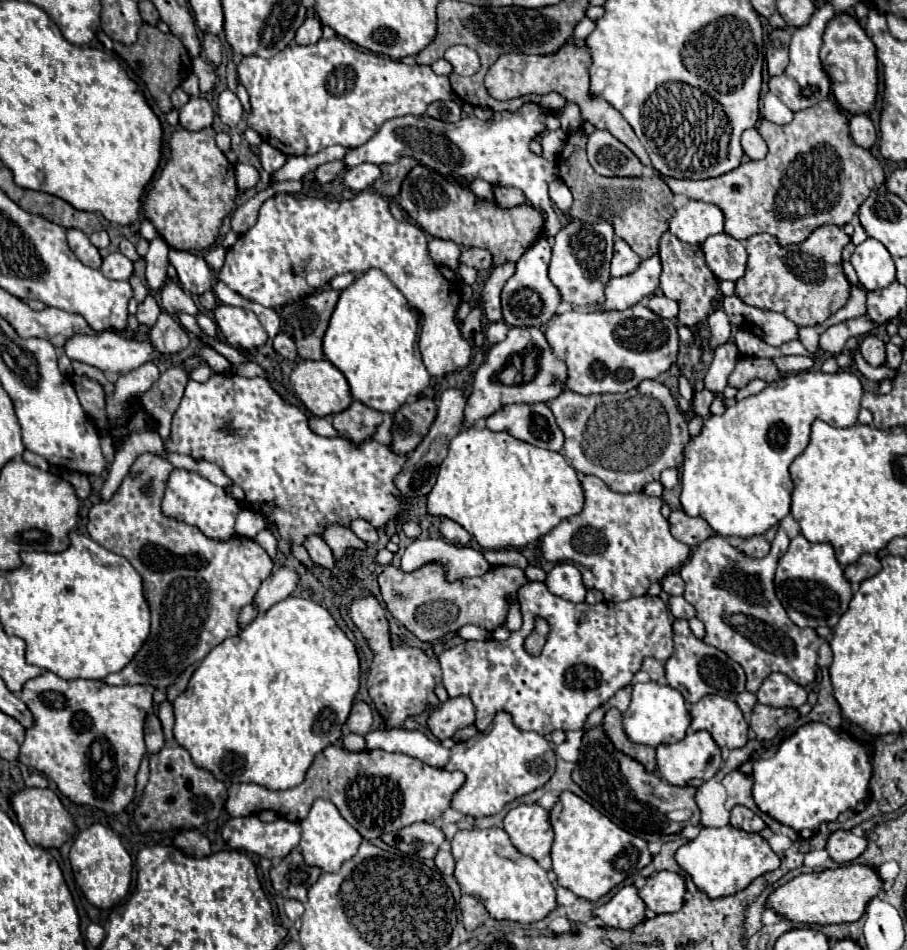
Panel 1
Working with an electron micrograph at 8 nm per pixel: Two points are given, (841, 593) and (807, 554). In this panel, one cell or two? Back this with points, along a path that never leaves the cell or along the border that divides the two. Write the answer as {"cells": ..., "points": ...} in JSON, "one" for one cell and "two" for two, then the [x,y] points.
{"cells":"one","points":[[828,576],[822,564]]}

